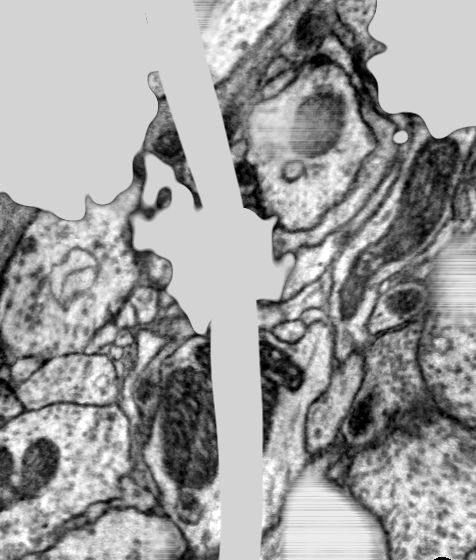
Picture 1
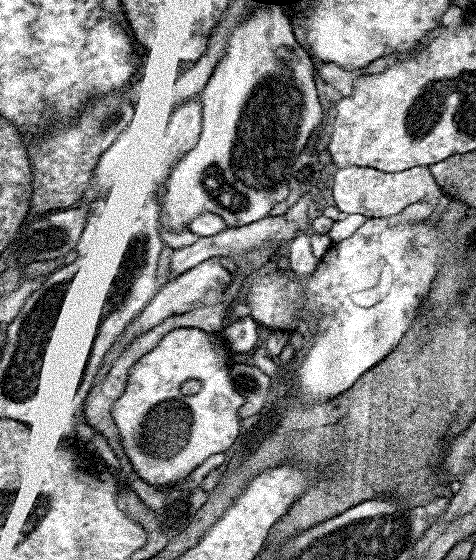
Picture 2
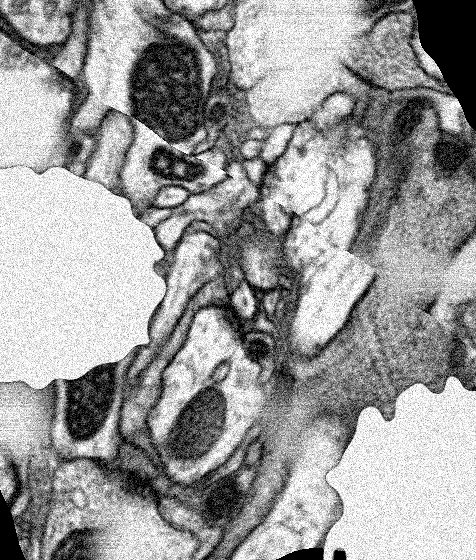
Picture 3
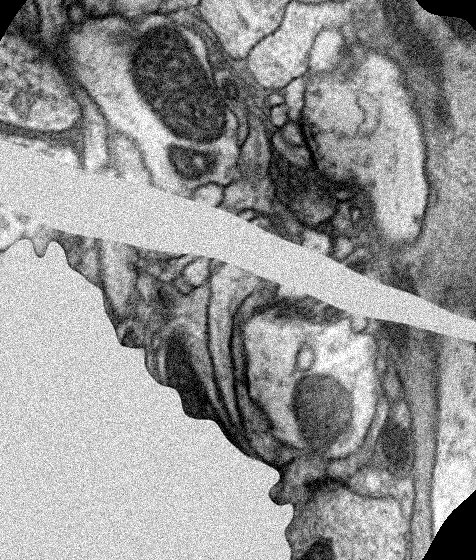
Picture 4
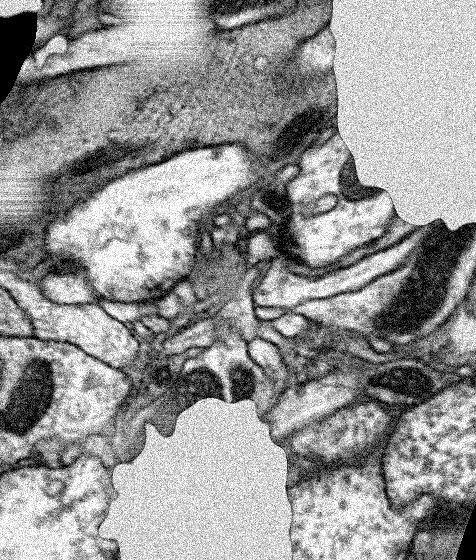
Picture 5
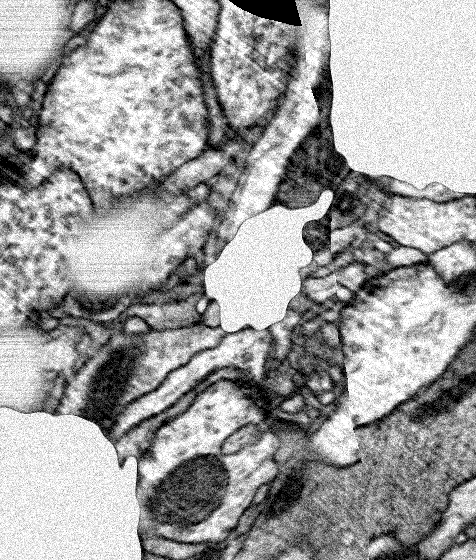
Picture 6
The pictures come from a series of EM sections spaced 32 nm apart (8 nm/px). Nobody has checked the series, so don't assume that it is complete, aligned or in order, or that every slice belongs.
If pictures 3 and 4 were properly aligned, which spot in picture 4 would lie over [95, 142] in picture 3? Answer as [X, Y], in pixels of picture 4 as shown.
[113, 169]

